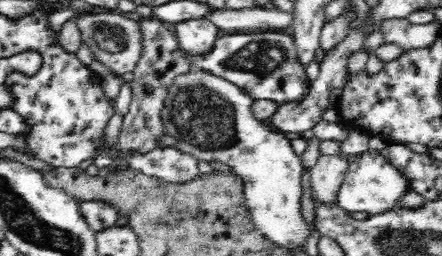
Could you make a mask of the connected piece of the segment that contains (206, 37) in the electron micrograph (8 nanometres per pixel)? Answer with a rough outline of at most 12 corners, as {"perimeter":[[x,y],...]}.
{"perimeter":[[209,18],[173,29],[188,56],[208,55],[222,34]]}

